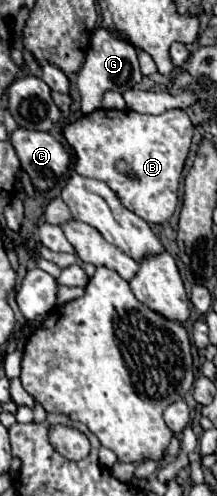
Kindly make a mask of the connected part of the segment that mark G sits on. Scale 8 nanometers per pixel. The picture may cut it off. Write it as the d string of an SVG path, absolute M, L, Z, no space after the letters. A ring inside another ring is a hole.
M97 28L91 36L85 62L83 62L81 70L77 72L77 88L81 94L81 112L91 114L91 112L99 110L105 92L113 90L113 92L123 94L139 82L141 82L141 70L139 70L135 48L125 40L113 38L107 30Z

